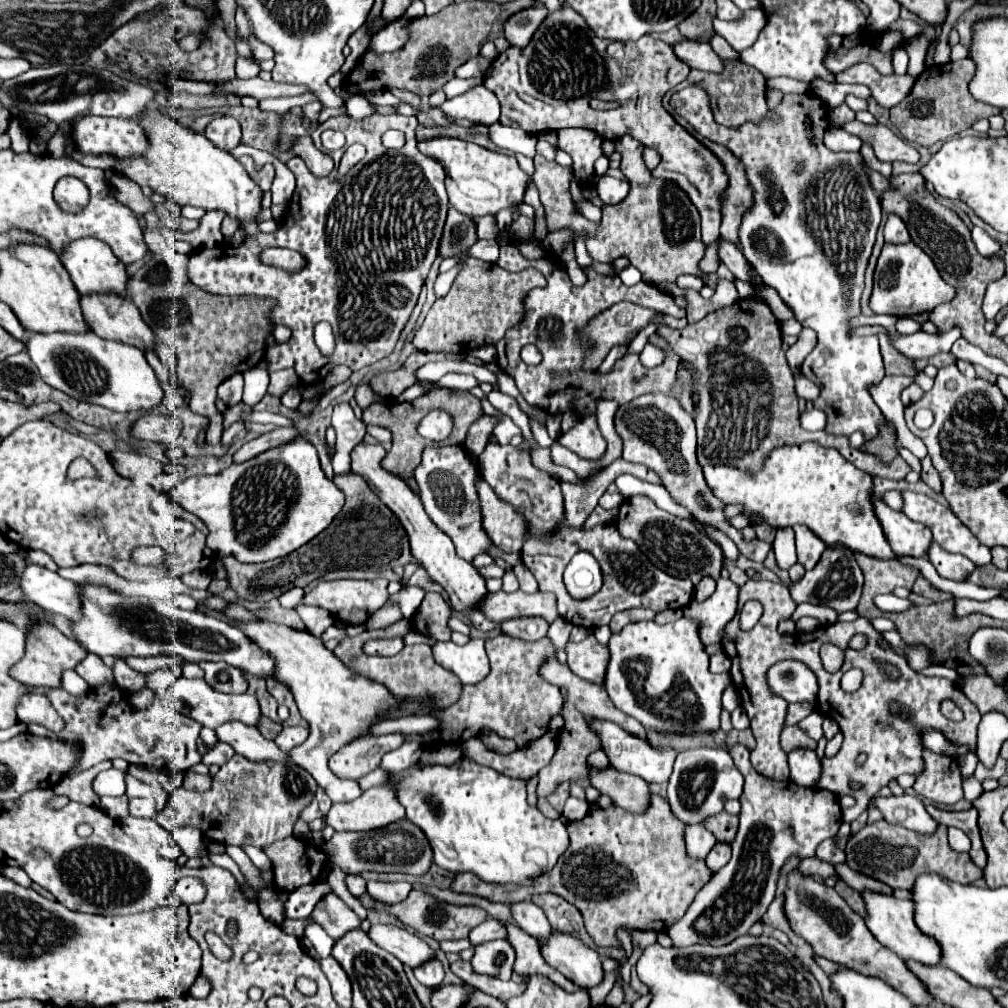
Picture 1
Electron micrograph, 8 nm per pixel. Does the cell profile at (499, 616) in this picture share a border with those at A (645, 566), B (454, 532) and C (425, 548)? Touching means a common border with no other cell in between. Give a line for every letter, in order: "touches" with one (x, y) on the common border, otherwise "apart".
A: touches (555, 597)
B: apart
C: touches (482, 613)

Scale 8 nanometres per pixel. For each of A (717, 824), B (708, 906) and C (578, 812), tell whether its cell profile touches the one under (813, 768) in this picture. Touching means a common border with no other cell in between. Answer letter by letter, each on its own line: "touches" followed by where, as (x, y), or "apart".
A: apart
B: touches (801, 787)
C: apart

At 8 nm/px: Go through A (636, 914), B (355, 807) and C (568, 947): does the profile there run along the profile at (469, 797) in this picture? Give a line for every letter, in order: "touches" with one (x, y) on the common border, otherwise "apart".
A: touches (559, 856)
B: touches (397, 797)
C: apart

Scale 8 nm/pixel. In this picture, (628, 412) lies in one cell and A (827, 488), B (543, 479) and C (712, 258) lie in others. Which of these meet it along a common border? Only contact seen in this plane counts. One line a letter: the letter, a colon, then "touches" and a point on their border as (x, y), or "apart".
A: touches (710, 489)
B: apart
C: apart

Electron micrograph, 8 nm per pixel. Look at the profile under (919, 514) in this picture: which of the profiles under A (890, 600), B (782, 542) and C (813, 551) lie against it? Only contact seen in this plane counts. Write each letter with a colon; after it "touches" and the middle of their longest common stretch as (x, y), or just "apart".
A: apart
B: apart
C: apart

